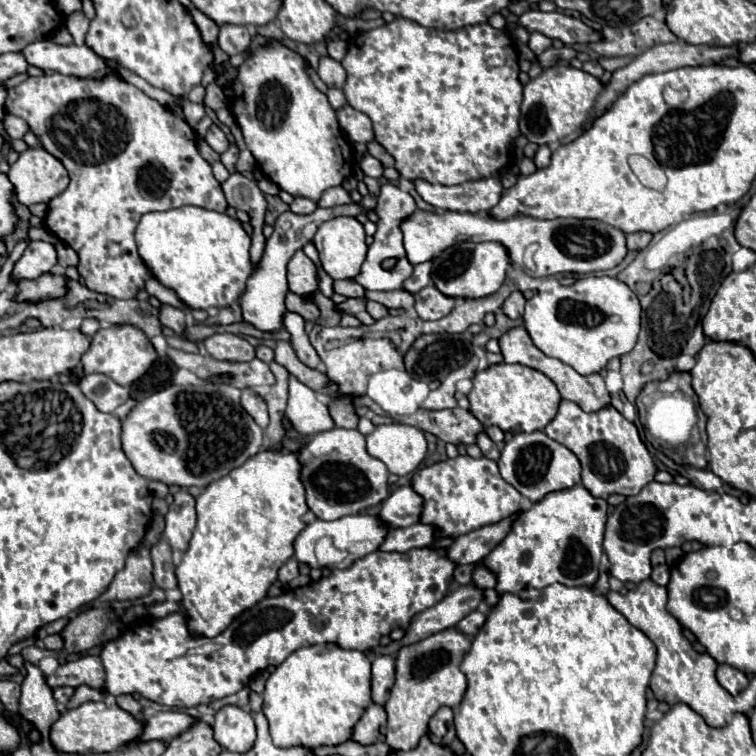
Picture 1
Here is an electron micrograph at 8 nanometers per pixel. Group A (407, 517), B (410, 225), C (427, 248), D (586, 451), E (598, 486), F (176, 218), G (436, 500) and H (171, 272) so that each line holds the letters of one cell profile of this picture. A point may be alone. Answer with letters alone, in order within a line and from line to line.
A
B C
D E
F H
G

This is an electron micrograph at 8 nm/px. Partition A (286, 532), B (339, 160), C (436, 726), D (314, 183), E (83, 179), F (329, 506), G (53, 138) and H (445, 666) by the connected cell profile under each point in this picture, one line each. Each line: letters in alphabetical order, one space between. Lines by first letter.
A
B D
C
E G
F
H

